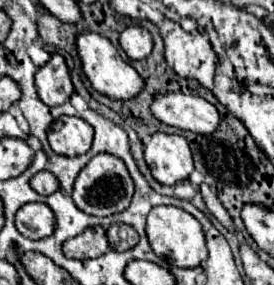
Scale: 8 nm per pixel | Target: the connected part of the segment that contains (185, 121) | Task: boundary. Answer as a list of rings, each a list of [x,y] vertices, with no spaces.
[[[167,93],[157,95],[151,105],[153,115],[171,127],[193,131],[199,135],[211,135],[219,127],[219,111],[213,103],[199,95]]]

